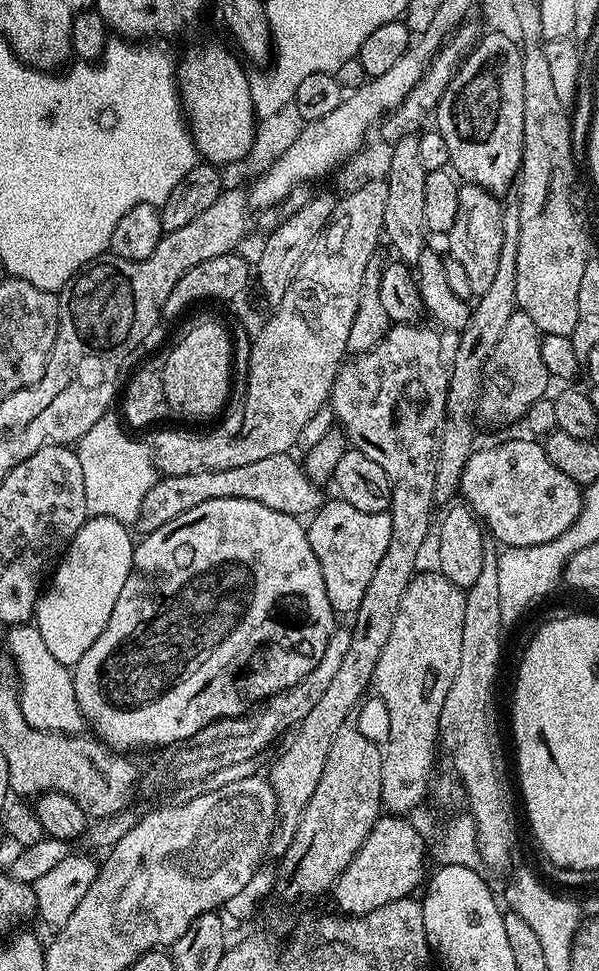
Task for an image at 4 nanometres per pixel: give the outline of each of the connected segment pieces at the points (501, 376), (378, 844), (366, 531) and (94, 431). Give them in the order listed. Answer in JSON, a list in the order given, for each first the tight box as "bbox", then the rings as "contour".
[{"bbox":[478,310,550,421],"contour":[[[517,310],[510,314],[510,322],[498,338],[494,350],[484,367],[483,379],[486,383],[481,387],[480,398],[478,401],[478,416],[484,420],[516,420],[523,421],[524,415],[534,406],[534,402],[545,399],[544,392],[550,385],[550,377],[546,370],[546,365],[542,362],[542,334],[538,326],[534,326],[534,321],[530,319],[530,314]]]},{"bbox":[334,814,426,916],"contour":[[[400,814],[381,815],[380,819],[376,821],[376,825],[370,830],[366,842],[362,842],[358,854],[354,854],[350,866],[346,866],[342,875],[336,877],[334,893],[336,892],[336,904],[340,907],[337,909],[350,916],[364,916],[395,900],[409,899],[415,893],[412,891],[416,887],[419,889],[426,880],[426,872],[424,876],[424,844],[426,844],[425,837],[420,836],[408,818]]]},{"bbox":[306,499,390,614],"contour":[[[325,499],[306,527],[310,550],[314,550],[318,566],[322,566],[322,582],[326,582],[326,598],[330,598],[333,612],[354,614],[362,606],[366,586],[374,578],[374,569],[382,562],[382,554],[386,554],[386,546],[390,546],[390,514],[388,511],[366,514],[366,510],[358,510],[345,500]]]},{"bbox":[74,410,158,526],"contour":[[[109,410],[76,441],[74,451],[78,462],[82,462],[82,482],[86,482],[86,510],[89,517],[105,516],[132,526],[136,523],[142,498],[146,498],[150,486],[156,484],[158,473],[152,464],[149,445],[145,441],[143,444],[140,440],[131,440],[127,434],[121,417]]]}]

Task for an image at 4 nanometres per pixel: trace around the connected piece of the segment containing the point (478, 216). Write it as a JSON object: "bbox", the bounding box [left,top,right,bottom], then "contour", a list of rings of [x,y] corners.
{"bbox":[446,183,502,294],"contour":[[[465,183],[458,194],[458,218],[446,234],[451,259],[466,270],[473,294],[485,292],[492,285],[494,274],[498,270],[498,254],[502,254],[502,204],[493,193],[476,184]]]}

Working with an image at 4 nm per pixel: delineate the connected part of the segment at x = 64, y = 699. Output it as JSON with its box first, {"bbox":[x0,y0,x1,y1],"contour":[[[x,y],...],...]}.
{"bbox":[6,623,86,736],"contour":[[[35,623],[18,624],[9,627],[7,632],[6,651],[16,666],[22,718],[26,718],[26,722],[31,728],[37,728],[43,732],[61,732],[64,736],[81,735],[85,731],[86,721],[78,706],[78,698],[74,694],[74,682],[69,665],[58,662],[58,658],[54,658],[54,654],[50,654],[50,650],[46,650],[46,642],[42,642],[42,634],[36,629]]]}

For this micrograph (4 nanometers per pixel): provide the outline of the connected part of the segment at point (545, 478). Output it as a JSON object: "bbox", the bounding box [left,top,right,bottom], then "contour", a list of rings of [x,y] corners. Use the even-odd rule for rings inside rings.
{"bbox":[460,438,582,548],"contour":[[[527,438],[528,440],[508,440],[505,444],[496,444],[493,448],[477,447],[473,451],[472,456],[466,462],[466,466],[460,475],[460,491],[463,503],[471,508],[477,520],[496,540],[501,540],[504,548],[525,548],[526,546],[534,546],[542,542],[550,542],[554,538],[558,538],[571,524],[580,516],[582,507],[582,488],[581,485],[575,484],[570,478],[566,478],[566,474],[562,474],[562,470],[558,470],[558,466],[554,466],[554,462],[550,462],[550,458],[546,458],[546,450],[543,443],[536,438]]]}

